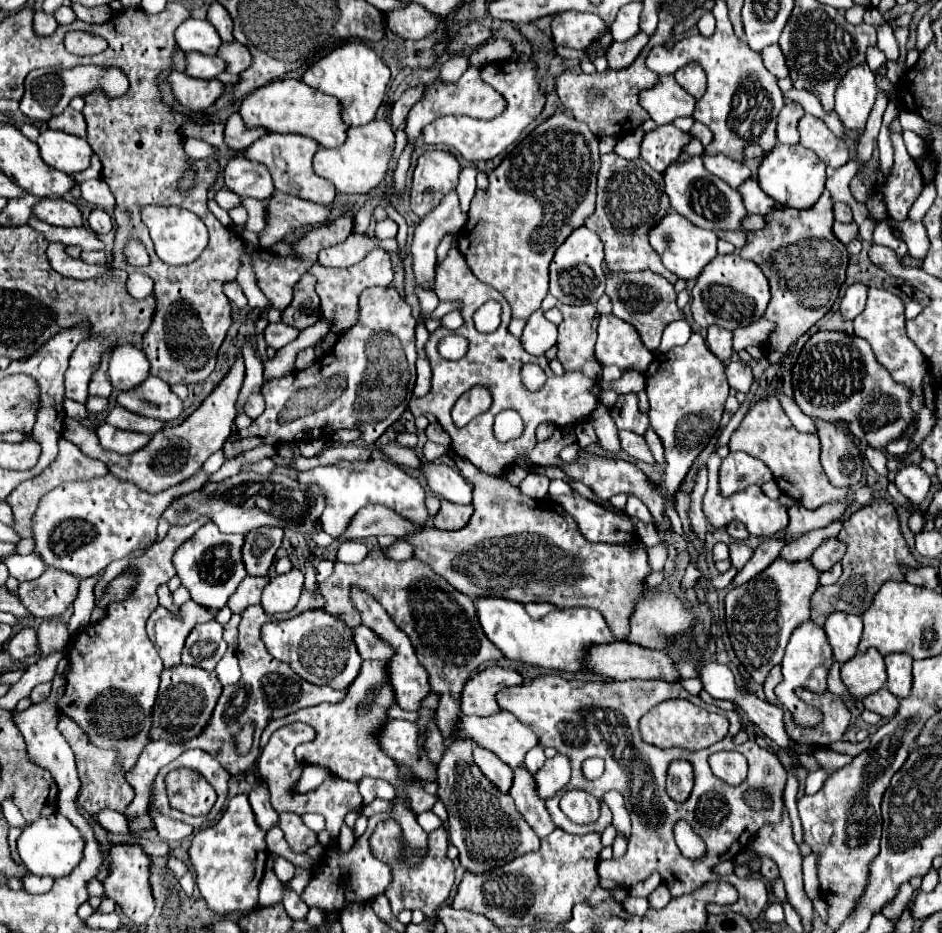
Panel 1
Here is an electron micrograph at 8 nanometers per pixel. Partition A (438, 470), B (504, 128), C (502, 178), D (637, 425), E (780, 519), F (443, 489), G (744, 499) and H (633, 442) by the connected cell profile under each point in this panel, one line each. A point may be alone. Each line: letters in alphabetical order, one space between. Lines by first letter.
A F
B
C
D
E G
H

